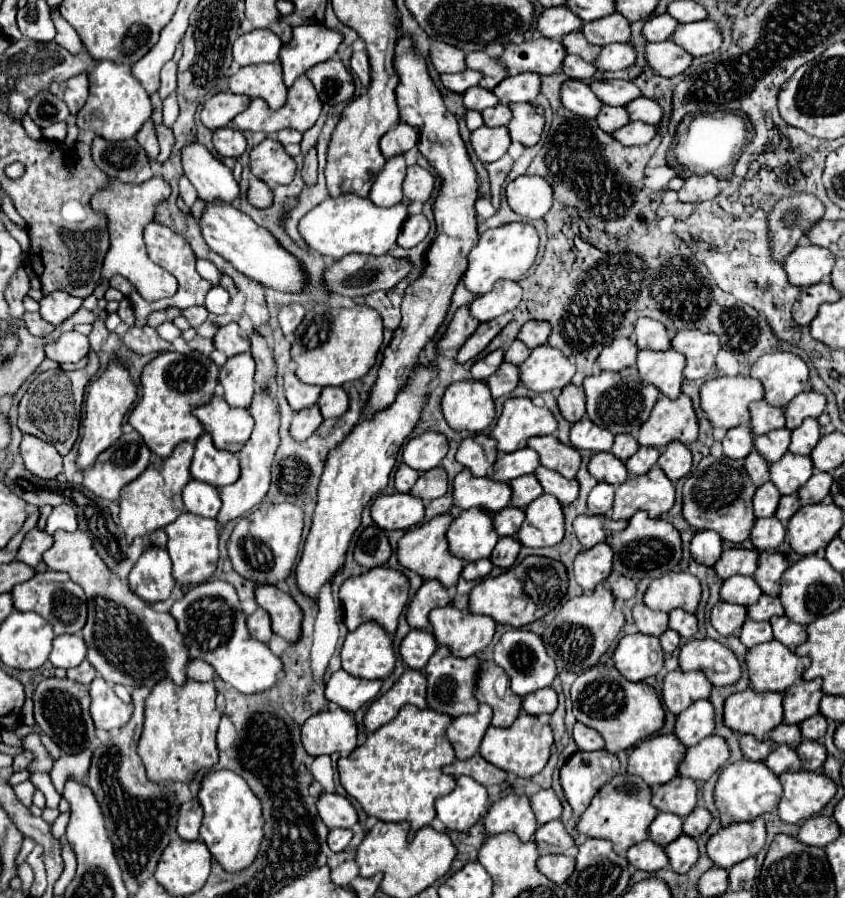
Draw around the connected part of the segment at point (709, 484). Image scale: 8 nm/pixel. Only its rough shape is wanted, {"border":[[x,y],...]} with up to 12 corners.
{"border":[[706,456],[684,482],[692,528],[740,544],[756,522],[744,460]]}

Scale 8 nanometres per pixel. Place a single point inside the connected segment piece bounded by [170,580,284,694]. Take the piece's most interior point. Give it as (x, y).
(210, 612)

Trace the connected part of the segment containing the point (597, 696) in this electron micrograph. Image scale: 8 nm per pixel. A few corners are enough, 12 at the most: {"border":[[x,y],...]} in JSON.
{"border":[[596,664],[572,684],[576,720],[612,754],[664,726],[658,692]]}

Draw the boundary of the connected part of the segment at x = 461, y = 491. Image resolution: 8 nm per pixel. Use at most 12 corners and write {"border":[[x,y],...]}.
{"border":[[454,478],[454,506],[498,512],[510,504],[510,484],[476,478]]}

